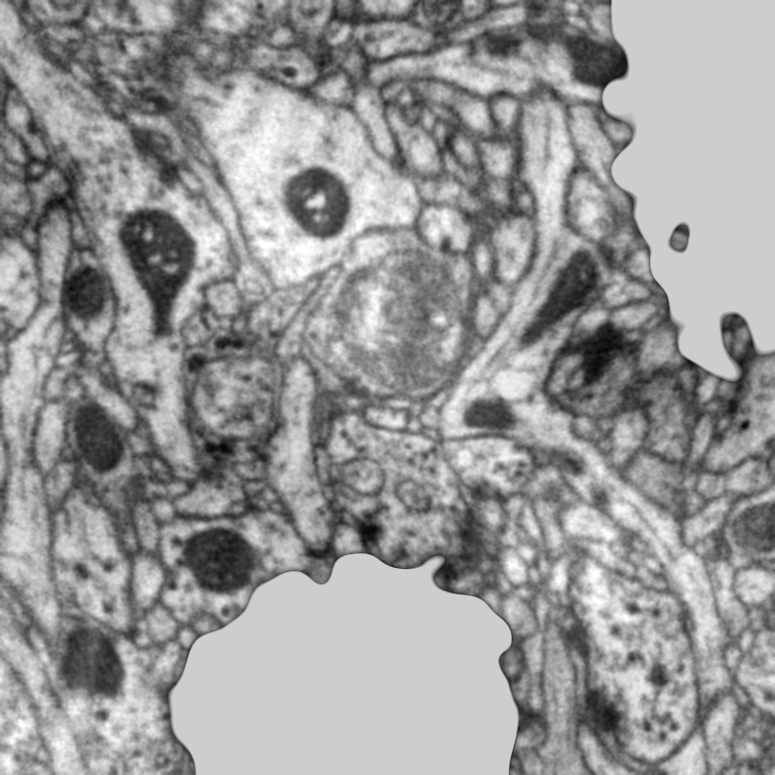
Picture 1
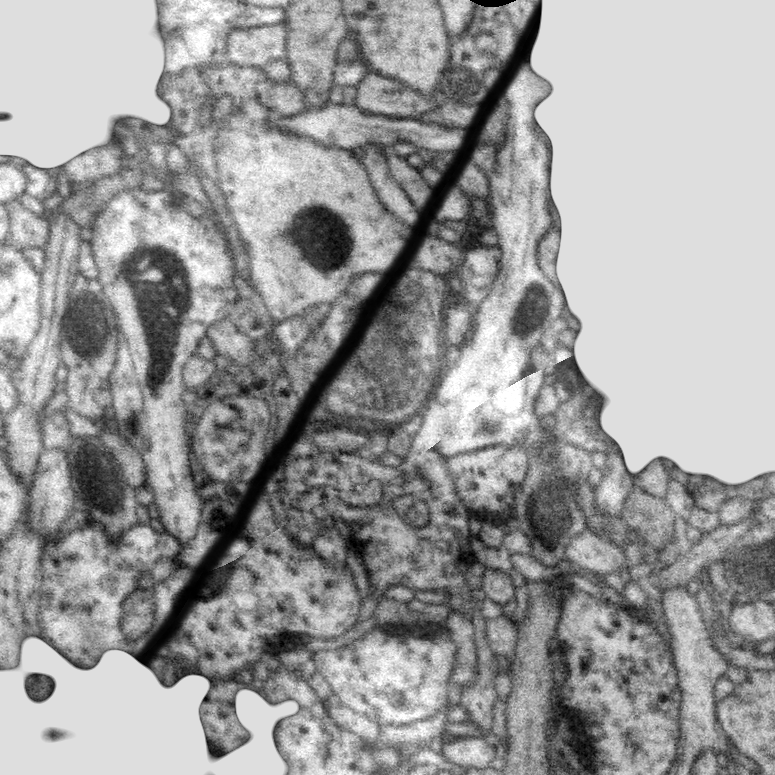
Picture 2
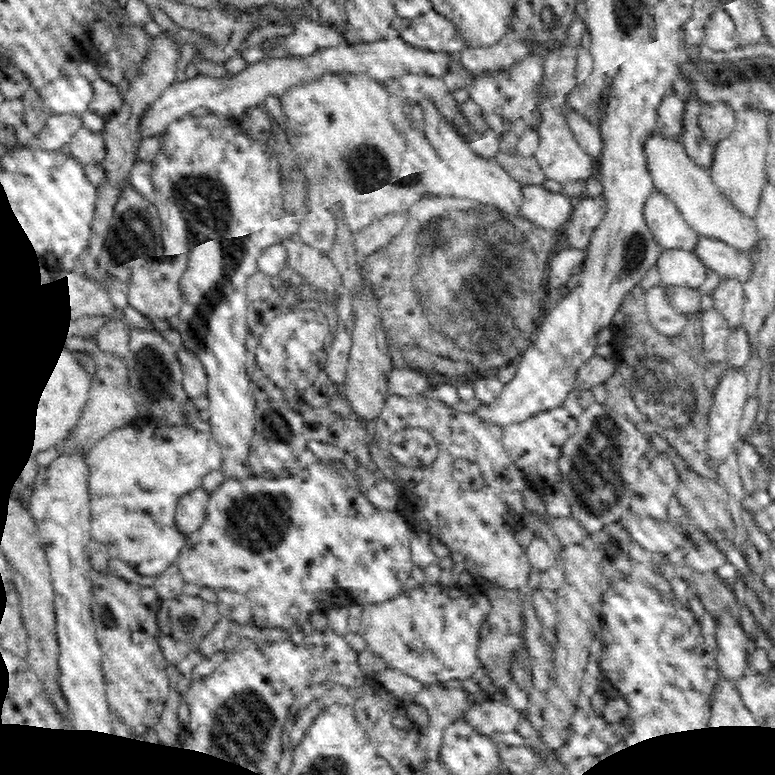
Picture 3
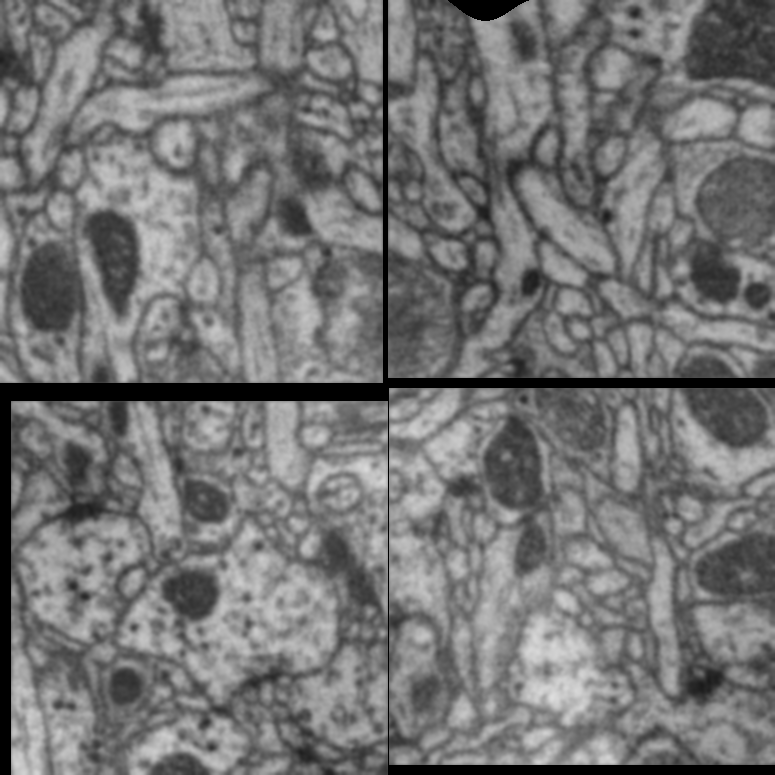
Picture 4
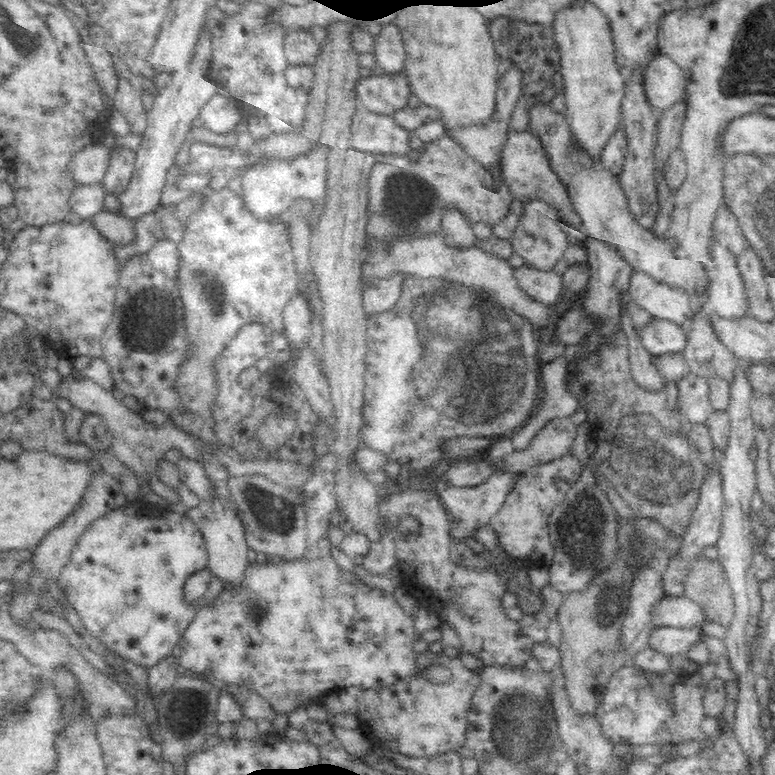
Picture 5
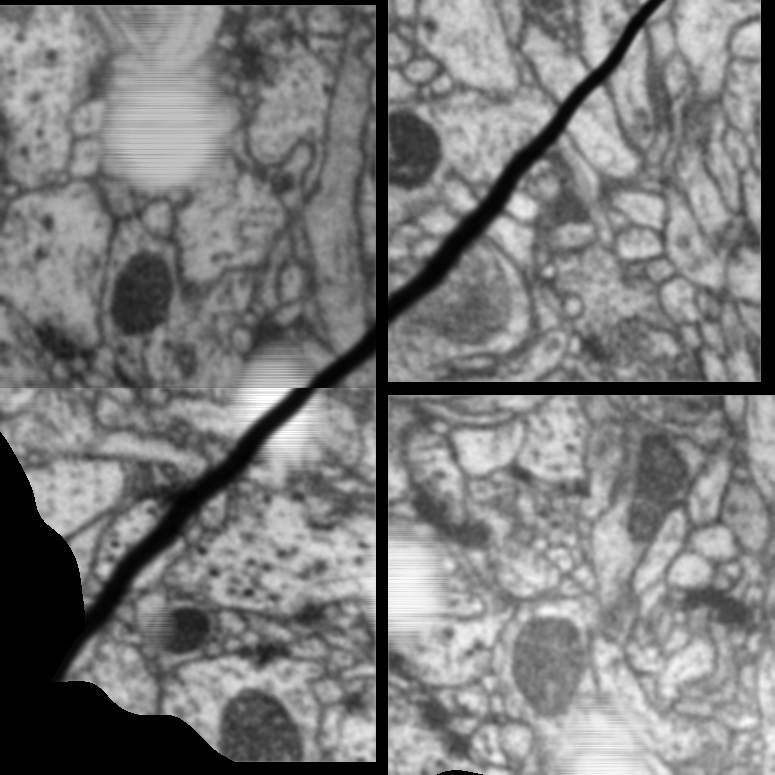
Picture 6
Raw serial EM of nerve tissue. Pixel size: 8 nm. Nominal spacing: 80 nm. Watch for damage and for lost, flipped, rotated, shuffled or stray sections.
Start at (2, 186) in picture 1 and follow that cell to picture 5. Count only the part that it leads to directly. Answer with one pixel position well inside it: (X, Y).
(115, 230)

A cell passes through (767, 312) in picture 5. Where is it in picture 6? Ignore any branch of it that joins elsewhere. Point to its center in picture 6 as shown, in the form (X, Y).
(720, 163)

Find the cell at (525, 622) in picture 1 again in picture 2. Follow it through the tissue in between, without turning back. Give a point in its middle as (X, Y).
(501, 634)

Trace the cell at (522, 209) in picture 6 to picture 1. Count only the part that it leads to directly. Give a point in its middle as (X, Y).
(440, 227)

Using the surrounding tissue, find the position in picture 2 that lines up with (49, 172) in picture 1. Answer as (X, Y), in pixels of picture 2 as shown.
(61, 205)

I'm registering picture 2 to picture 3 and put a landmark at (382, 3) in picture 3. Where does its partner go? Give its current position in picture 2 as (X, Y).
(322, 71)

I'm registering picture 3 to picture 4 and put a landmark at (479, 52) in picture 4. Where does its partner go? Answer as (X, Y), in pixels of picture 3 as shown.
(589, 19)

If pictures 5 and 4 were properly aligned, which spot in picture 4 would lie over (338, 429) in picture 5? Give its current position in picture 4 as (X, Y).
(269, 414)

